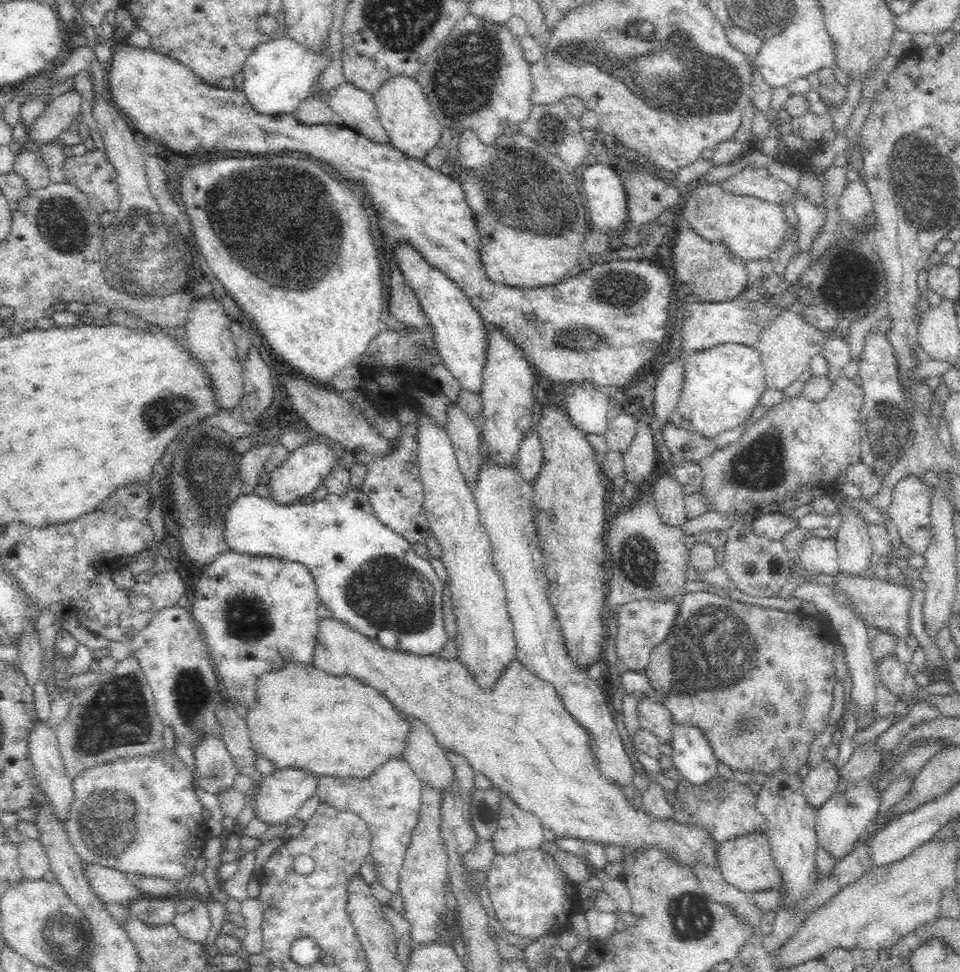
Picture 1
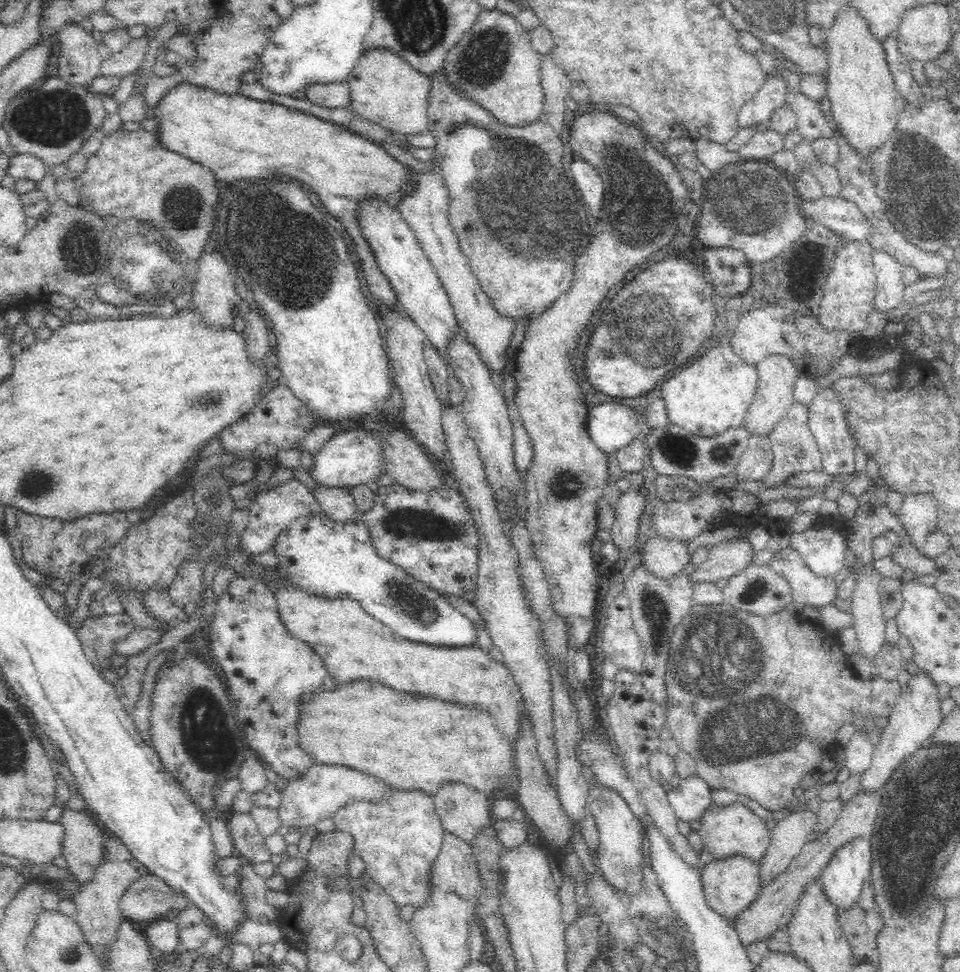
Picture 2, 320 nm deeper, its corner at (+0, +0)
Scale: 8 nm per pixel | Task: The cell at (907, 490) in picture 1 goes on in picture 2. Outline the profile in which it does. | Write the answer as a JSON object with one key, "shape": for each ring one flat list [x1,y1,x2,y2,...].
{"shape":[[931,493,904,495,902,507,894,513,911,540,924,540,937,527,937,502]]}

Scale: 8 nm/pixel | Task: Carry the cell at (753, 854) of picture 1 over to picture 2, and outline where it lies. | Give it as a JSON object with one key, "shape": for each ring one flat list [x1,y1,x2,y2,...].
{"shape":[[730,854,718,860,712,859,712,862,702,867,701,883,708,906,729,921,740,910,744,910,766,884,761,877,761,861,746,858,742,854]]}

